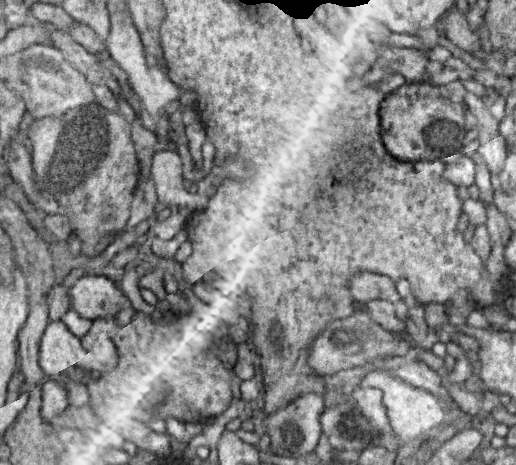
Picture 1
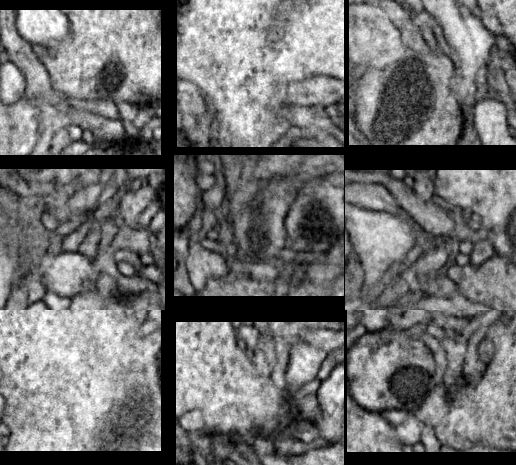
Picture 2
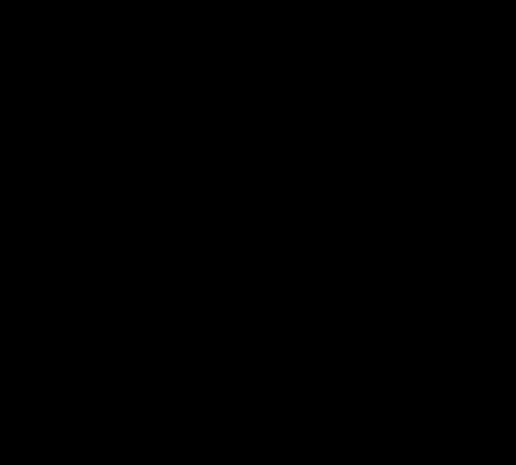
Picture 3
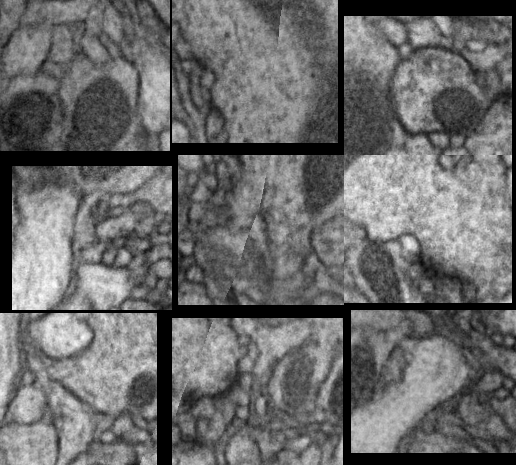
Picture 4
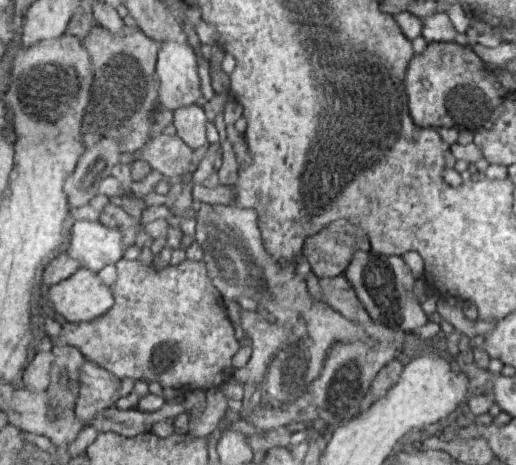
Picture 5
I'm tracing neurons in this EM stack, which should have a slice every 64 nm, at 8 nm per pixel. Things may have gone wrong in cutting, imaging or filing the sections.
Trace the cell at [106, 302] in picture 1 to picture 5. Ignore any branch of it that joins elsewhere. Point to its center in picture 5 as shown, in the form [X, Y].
[93, 247]

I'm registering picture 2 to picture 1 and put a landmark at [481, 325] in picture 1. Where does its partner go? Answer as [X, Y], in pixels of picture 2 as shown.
[267, 451]

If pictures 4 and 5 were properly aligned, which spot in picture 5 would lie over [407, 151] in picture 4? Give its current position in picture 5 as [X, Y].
[415, 145]

